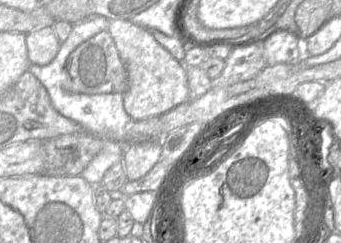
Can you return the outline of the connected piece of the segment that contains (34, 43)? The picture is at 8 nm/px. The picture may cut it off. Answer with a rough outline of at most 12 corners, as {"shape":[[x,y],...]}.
{"shape":[[53,27],[26,35],[30,64],[45,66],[61,42]]}

